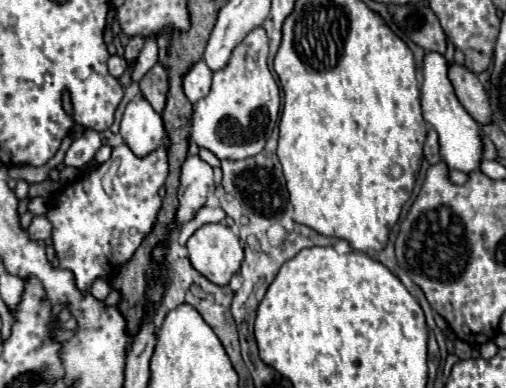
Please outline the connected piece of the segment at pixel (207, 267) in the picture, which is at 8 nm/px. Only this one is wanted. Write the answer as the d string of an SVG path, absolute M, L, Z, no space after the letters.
M224 223L200 227L186 247L192 267L216 285L228 285L232 275L240 271L244 251L240 239Z

